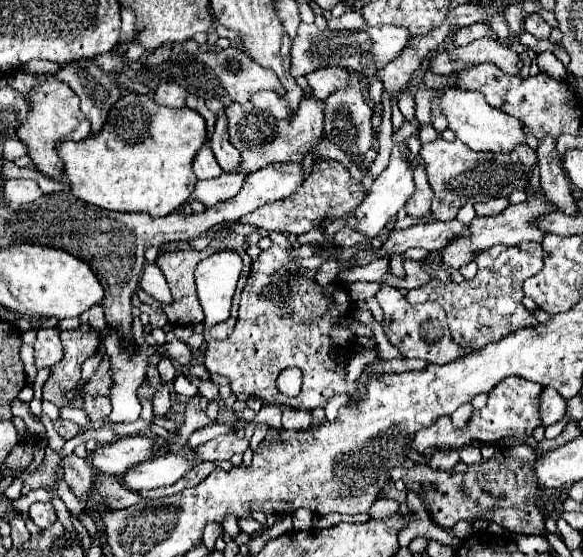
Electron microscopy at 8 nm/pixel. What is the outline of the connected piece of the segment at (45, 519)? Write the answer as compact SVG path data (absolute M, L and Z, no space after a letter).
M35 502L31 508L29 508L29 516L33 518L33 522L39 526L39 528L49 528L57 516L55 516L55 510L49 502Z

